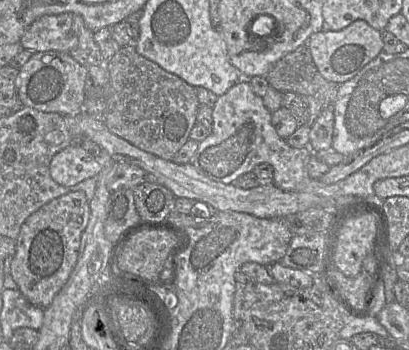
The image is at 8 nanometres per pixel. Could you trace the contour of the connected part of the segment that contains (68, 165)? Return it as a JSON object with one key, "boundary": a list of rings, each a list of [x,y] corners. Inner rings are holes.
{"boundary":[[[70,144],[56,153],[49,166],[52,179],[66,187],[96,177],[102,170],[102,160],[78,144]]]}

